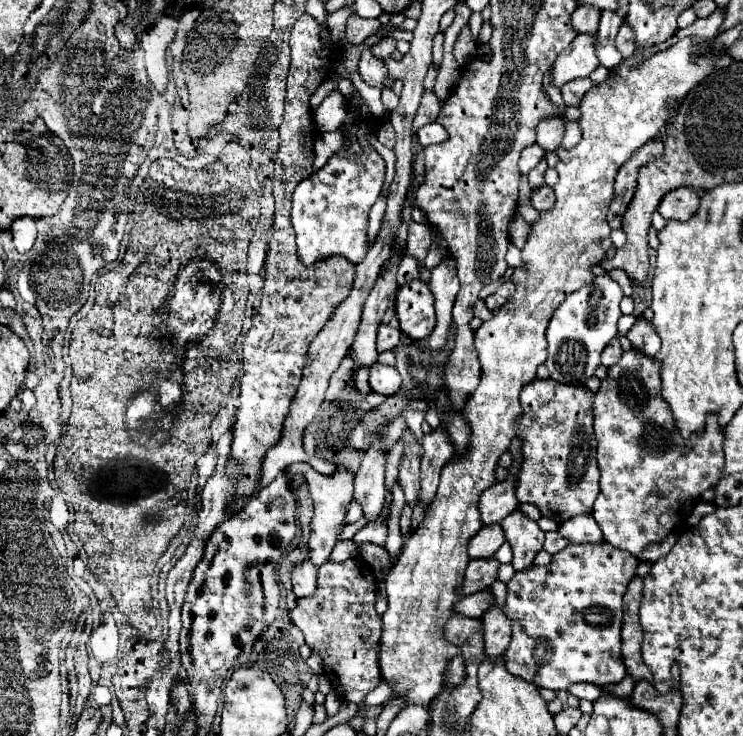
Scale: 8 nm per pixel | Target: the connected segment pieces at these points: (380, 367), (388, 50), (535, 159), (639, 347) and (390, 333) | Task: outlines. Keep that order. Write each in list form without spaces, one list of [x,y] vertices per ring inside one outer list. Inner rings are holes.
[[[374,364],[370,368],[370,386],[378,394],[396,394],[400,388],[400,374],[394,366],[384,366],[384,364]]]
[[[382,38],[382,40],[376,44],[376,50],[372,48],[374,56],[378,56],[378,58],[390,56],[394,50],[396,50],[396,40],[394,40],[394,38]]]
[[[538,144],[528,146],[526,150],[522,150],[522,156],[520,156],[520,164],[518,164],[520,172],[528,174],[544,156],[546,156],[546,150],[542,146],[538,146]]]
[[[638,318],[636,324],[628,330],[626,338],[632,342],[632,350],[646,354],[646,356],[654,356],[660,350],[660,338],[658,334],[652,330],[650,322],[646,322],[644,318]]]
[[[382,324],[378,328],[378,352],[394,350],[400,344],[400,338],[402,338],[400,328],[392,328],[388,324]]]

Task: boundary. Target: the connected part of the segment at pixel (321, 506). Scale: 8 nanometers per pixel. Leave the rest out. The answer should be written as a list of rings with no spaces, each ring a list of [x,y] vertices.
[[[294,464],[294,466],[288,466],[286,468],[286,474],[288,476],[294,476],[294,474],[304,474],[308,486],[310,486],[310,494],[312,494],[312,500],[314,500],[314,518],[312,518],[312,532],[310,532],[310,542],[308,542],[308,548],[310,548],[310,562],[318,568],[322,566],[324,562],[328,562],[330,558],[330,552],[336,544],[336,536],[340,534],[340,530],[344,528],[344,516],[348,512],[348,506],[352,502],[352,482],[354,482],[354,472],[346,470],[344,466],[338,466],[334,470],[334,474],[330,476],[322,476],[318,474],[310,464]]]

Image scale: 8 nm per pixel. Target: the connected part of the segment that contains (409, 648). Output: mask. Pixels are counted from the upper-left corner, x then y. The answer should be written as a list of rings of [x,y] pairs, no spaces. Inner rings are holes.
[[[684,38],[678,44],[670,46],[664,52],[654,54],[648,60],[640,62],[640,54],[636,52],[634,58],[628,58],[622,64],[618,64],[614,74],[616,86],[608,86],[608,82],[602,82],[598,88],[586,94],[580,104],[582,120],[578,124],[582,126],[584,132],[582,142],[572,150],[562,148],[556,150],[560,156],[560,162],[556,166],[560,182],[554,186],[556,206],[548,214],[540,214],[540,220],[532,224],[530,238],[522,250],[522,258],[528,270],[514,270],[512,282],[516,284],[516,292],[512,300],[506,306],[502,306],[502,310],[496,310],[492,318],[484,322],[474,334],[474,346],[482,364],[482,382],[474,390],[474,394],[470,394],[470,398],[466,400],[466,420],[472,426],[470,450],[462,454],[462,458],[452,458],[442,468],[438,492],[426,518],[420,522],[418,530],[404,542],[398,562],[384,582],[388,594],[388,610],[382,614],[384,628],[378,648],[380,650],[378,666],[382,680],[386,680],[392,686],[394,698],[404,698],[406,704],[428,706],[446,686],[448,664],[460,650],[444,640],[444,624],[454,614],[452,604],[462,598],[456,596],[456,588],[460,588],[464,580],[464,570],[470,562],[466,554],[468,540],[482,528],[482,520],[478,514],[480,494],[496,482],[496,464],[500,456],[508,452],[510,442],[514,438],[514,420],[522,414],[518,400],[520,390],[522,386],[526,386],[526,382],[532,382],[536,378],[536,368],[544,364],[548,358],[546,326],[552,314],[570,292],[576,292],[594,280],[592,266],[600,264],[604,260],[606,250],[612,246],[606,214],[612,202],[614,178],[620,166],[628,162],[640,146],[650,142],[654,134],[658,134],[658,130],[662,130],[662,122],[666,122],[666,114],[670,114],[670,110],[666,110],[666,100],[670,98],[682,100],[698,82],[702,82],[714,70],[714,62],[718,60],[720,54],[716,54],[710,46],[706,48],[706,54],[702,54],[700,50],[702,44],[692,46],[690,38]],[[692,52],[698,52],[698,62],[690,62]]]

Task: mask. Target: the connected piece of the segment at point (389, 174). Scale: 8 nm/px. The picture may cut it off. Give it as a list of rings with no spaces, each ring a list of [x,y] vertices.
[[[370,134],[370,143],[376,148],[377,152],[383,157],[386,164],[385,181],[382,186],[381,194],[388,196],[390,193],[390,185],[395,175],[396,156],[393,150],[382,145],[375,134]]]

